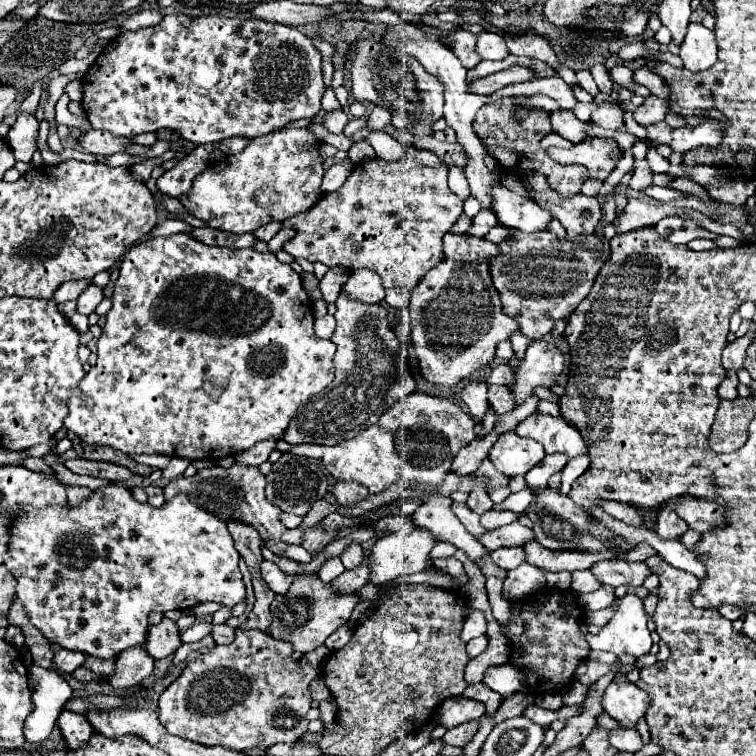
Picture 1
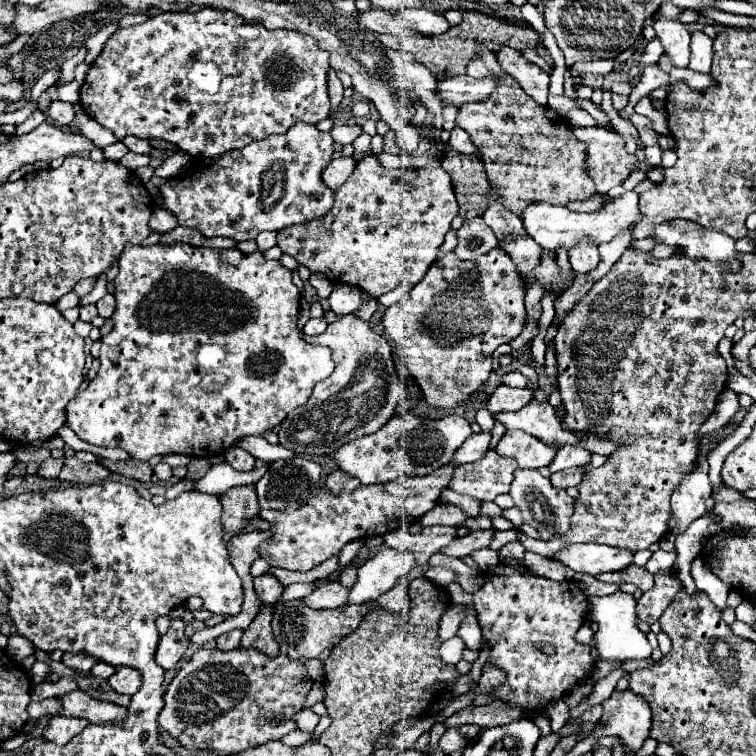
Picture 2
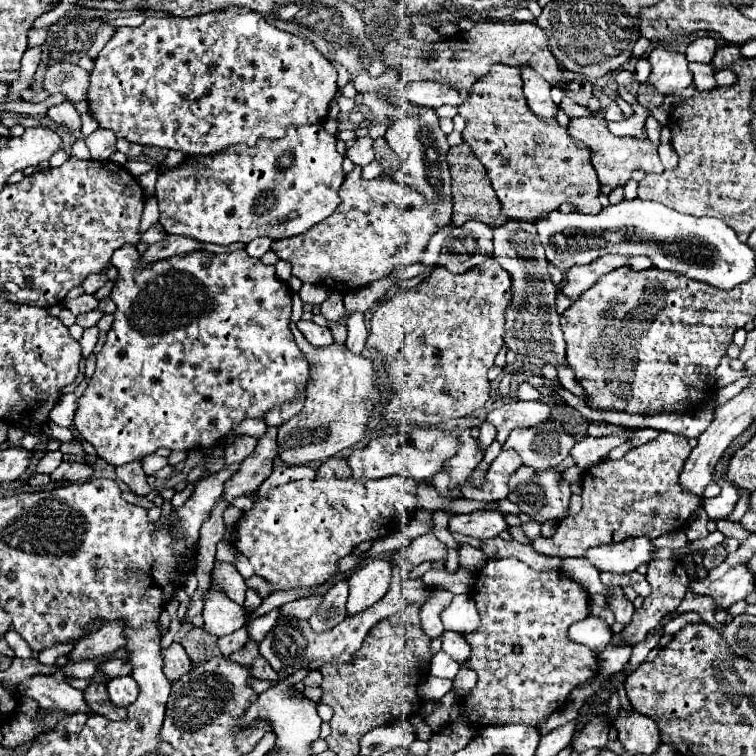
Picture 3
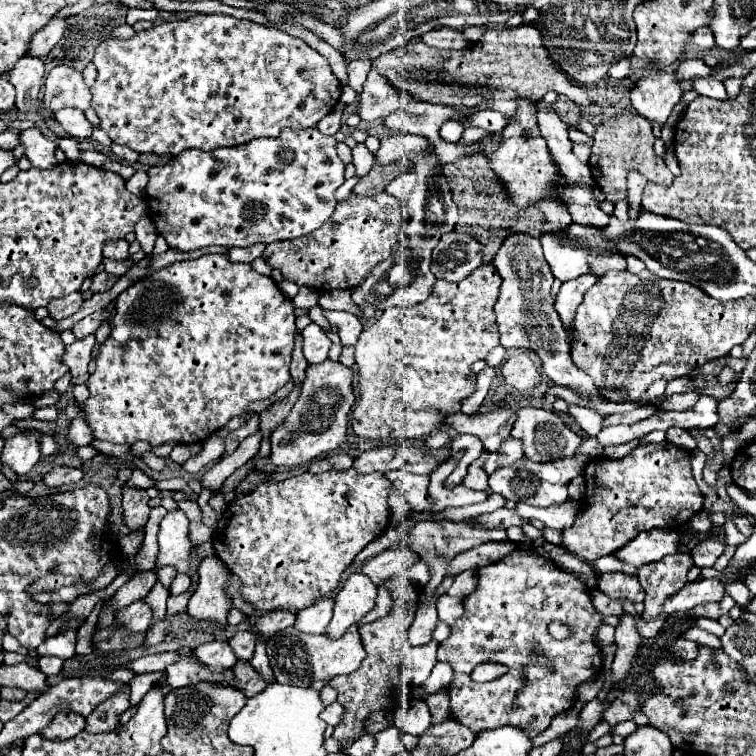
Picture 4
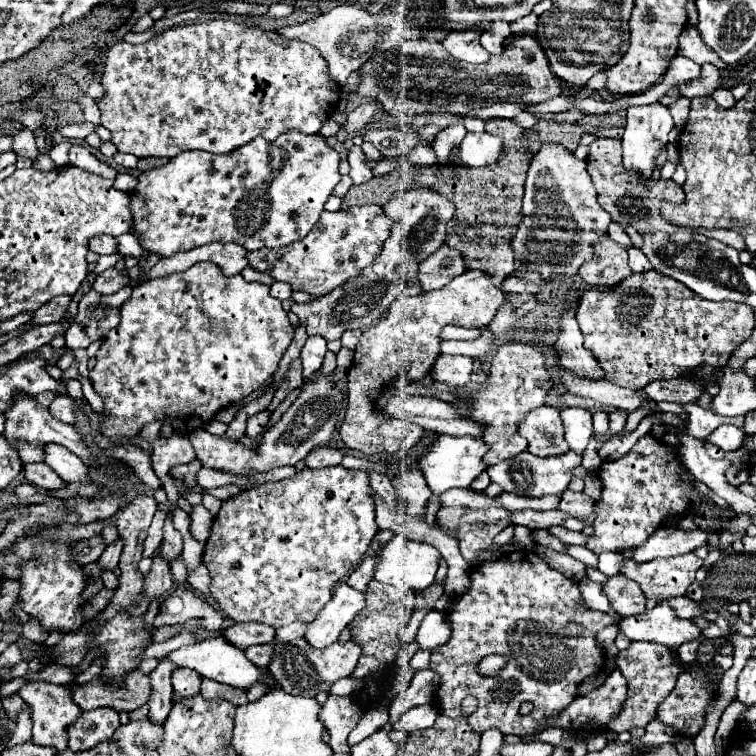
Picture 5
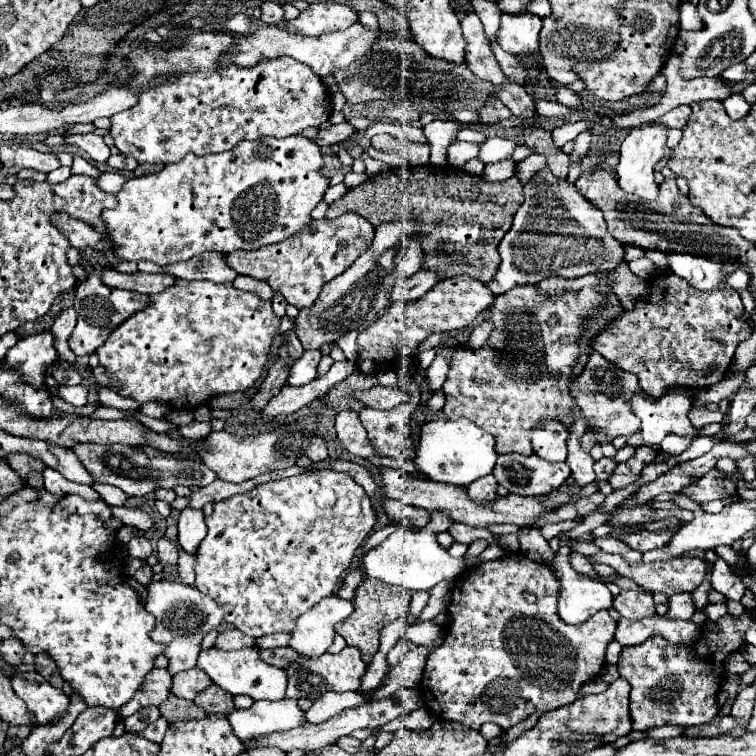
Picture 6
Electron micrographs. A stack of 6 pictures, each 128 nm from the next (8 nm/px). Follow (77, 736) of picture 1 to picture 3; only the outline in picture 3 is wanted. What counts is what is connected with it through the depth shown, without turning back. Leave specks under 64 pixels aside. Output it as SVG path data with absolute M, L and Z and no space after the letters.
M72 714L60 720L60 724L56 724L56 730L66 730L66 732L80 732L84 722L88 720L88 714Z

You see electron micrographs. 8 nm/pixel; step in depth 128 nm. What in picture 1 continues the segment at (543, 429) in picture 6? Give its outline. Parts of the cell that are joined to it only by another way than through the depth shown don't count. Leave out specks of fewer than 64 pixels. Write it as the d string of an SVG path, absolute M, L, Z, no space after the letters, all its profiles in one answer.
M504 432L490 448L490 460L498 472L506 476L526 474L544 458L544 448L530 438L522 438L516 432Z

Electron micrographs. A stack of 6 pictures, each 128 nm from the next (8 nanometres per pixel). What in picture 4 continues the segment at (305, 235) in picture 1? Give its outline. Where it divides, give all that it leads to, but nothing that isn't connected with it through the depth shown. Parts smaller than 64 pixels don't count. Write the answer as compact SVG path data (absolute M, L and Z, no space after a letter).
M354 192L348 196L348 200L338 202L336 212L316 230L312 236L300 236L300 240L288 240L284 244L268 244L262 258L272 266L280 268L286 280L296 282L298 286L312 286L316 290L352 290L360 282L364 282L376 264L388 260L392 256L394 248L402 240L402 226L404 226L404 208L396 196L388 192L378 192L374 196L356 196Z

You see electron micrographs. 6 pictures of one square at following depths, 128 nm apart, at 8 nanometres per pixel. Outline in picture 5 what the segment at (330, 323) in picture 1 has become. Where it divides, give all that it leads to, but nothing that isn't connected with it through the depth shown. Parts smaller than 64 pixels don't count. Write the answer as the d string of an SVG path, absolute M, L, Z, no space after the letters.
M308 336L302 348L302 364L304 364L304 378L310 378L324 362L326 354L326 340L322 336Z

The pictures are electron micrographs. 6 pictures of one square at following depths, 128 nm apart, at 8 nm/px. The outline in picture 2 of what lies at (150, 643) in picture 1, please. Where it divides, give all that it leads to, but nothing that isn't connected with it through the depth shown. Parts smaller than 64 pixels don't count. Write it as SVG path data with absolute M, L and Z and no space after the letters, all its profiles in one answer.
M178 620L178 630L170 628L164 636L160 636L158 650L156 650L156 662L164 670L174 668L178 660L184 656L188 648L188 638L184 636L184 622Z

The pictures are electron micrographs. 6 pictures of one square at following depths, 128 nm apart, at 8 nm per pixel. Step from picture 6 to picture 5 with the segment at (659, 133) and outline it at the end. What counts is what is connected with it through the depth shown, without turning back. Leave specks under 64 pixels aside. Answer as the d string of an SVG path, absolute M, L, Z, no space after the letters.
M654 102L648 106L630 106L626 114L626 130L622 136L622 148L624 148L624 166L628 170L640 172L642 178L652 176L654 168L654 158L658 156L658 150L668 144L668 132L672 130L674 122L670 116L668 106L662 102Z

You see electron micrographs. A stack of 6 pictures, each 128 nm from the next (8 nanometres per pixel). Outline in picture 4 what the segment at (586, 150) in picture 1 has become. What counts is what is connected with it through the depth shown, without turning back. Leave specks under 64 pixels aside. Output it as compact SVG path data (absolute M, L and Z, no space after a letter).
M622 112L618 116L612 116L610 120L596 126L594 132L594 146L588 166L592 168L592 176L596 180L596 186L606 194L606 200L620 202L626 198L626 172L628 170L640 170L648 180L668 186L672 182L672 172L666 168L664 160L656 156L654 152L654 134L652 124L644 120L642 116L636 116L636 112Z

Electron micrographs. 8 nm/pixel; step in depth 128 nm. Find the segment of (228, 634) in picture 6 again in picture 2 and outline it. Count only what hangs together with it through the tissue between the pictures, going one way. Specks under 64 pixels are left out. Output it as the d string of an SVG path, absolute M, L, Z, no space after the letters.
M328 582L320 588L316 588L310 596L304 598L304 602L312 608L338 608L348 602L350 588L344 588L340 582Z

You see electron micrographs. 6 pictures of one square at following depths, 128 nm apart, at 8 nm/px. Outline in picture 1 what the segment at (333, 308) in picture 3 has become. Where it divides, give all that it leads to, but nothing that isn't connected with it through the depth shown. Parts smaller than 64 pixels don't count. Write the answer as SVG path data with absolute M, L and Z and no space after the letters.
M356 270L350 274L348 282L344 284L348 294L362 302L382 302L384 300L384 284L372 270Z

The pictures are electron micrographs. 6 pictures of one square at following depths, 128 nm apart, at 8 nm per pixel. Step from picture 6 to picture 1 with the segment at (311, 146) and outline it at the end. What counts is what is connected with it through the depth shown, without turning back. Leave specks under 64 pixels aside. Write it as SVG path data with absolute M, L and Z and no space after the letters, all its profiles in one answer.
M306 128L280 130L280 132L270 132L268 136L258 136L256 140L250 140L250 144L240 154L226 156L226 160L222 162L210 162L208 168L194 178L194 186L190 194L182 196L180 202L186 206L186 210L192 216L206 220L212 228L234 234L254 232L256 228L272 220L286 220L294 214L306 212L322 196L320 182L324 176L324 168L318 156L318 146L320 140Z

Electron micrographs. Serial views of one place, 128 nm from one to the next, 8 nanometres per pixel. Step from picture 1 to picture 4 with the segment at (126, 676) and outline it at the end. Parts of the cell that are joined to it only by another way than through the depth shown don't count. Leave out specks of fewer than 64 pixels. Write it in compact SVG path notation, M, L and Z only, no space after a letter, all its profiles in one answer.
M124 684L116 696L104 700L104 704L98 704L94 712L86 718L86 730L88 732L110 732L118 726L118 718L124 710L130 708L130 686Z

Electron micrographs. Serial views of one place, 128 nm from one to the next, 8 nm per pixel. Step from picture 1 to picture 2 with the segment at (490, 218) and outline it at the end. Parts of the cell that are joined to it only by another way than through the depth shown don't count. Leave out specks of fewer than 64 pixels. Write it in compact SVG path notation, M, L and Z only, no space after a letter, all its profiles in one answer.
M476 216L464 220L462 228L458 230L458 246L454 248L454 252L458 254L460 260L472 260L496 246L498 246L496 234L492 232L492 228L488 228L488 224L484 224L484 218Z

